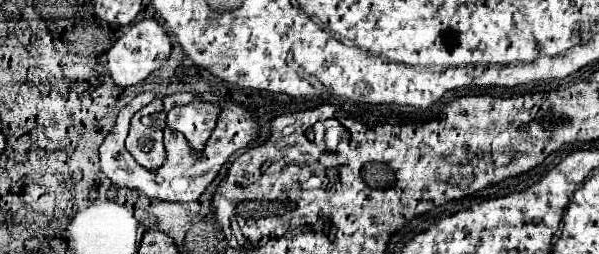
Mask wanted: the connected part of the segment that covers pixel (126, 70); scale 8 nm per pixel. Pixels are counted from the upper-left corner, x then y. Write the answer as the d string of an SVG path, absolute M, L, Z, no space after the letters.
M140 19L140 21L136 21L134 25L128 27L128 31L124 35L120 35L116 39L112 49L108 51L108 69L110 69L112 81L118 87L128 87L128 85L140 83L152 71L162 67L162 63L170 55L170 49L172 49L170 37L166 35L166 31L162 29L162 25L156 19Z

